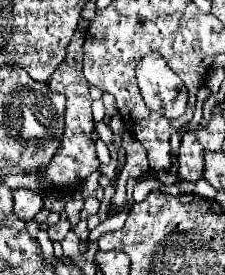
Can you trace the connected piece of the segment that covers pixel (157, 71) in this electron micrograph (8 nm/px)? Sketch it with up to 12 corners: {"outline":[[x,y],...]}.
{"outline":[[160,53],[136,67],[144,103],[168,119],[186,111],[188,89]]}

